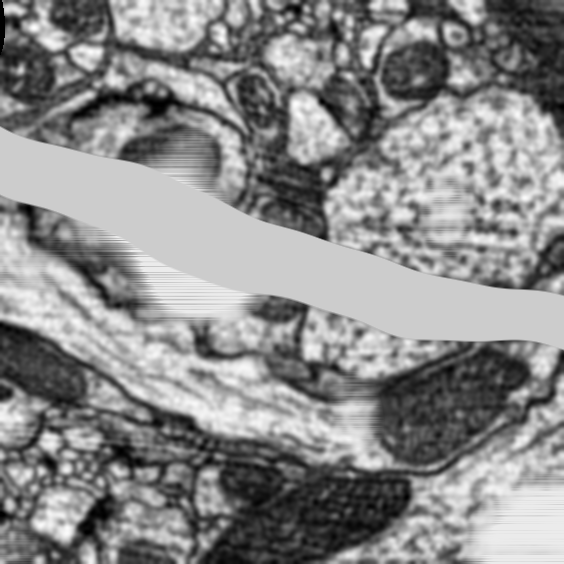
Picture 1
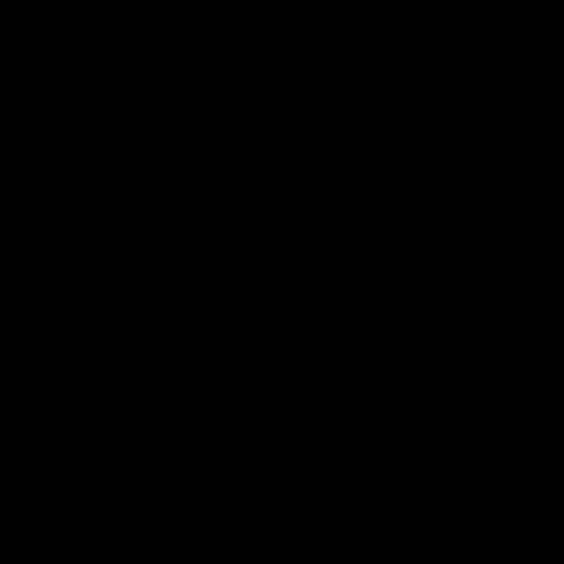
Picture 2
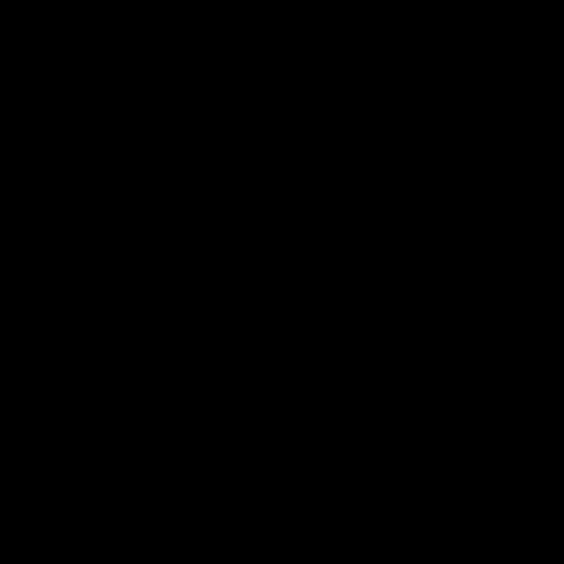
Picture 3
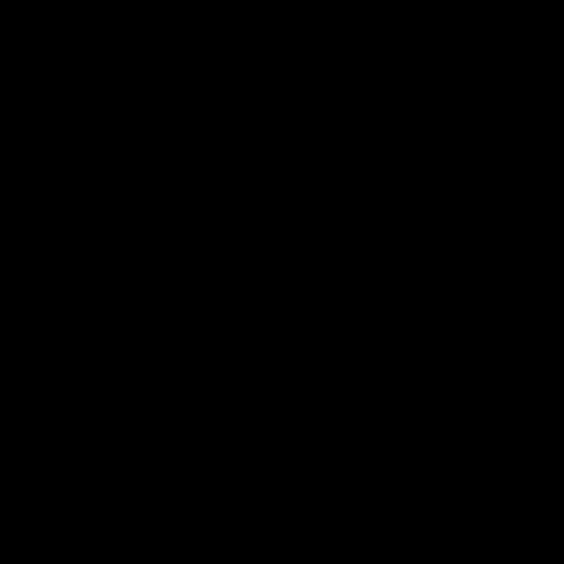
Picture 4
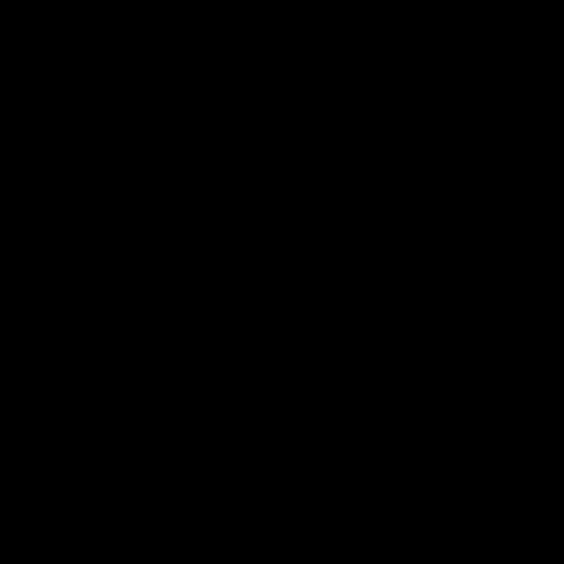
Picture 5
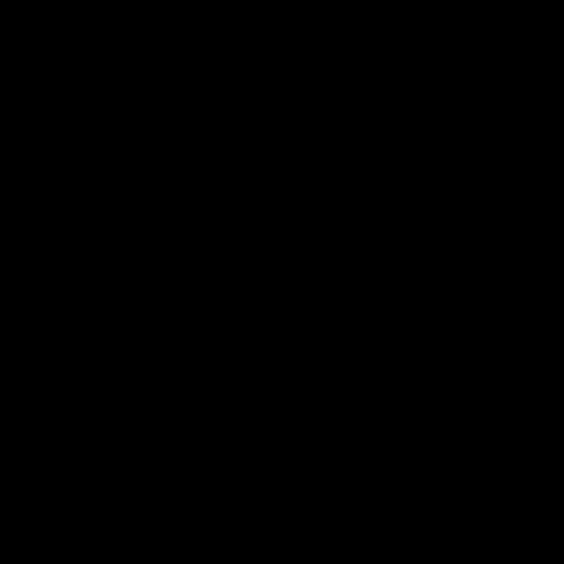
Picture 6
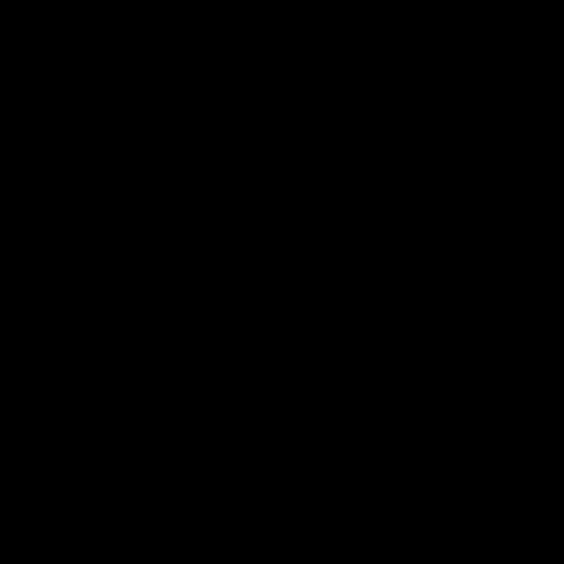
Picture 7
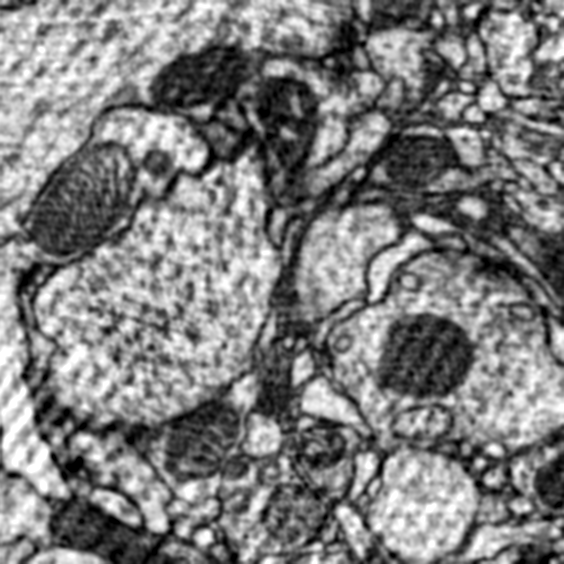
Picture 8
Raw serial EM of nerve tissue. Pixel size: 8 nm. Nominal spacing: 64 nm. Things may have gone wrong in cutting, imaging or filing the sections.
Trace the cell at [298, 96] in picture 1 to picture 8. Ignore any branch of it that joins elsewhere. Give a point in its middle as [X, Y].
[264, 438]

